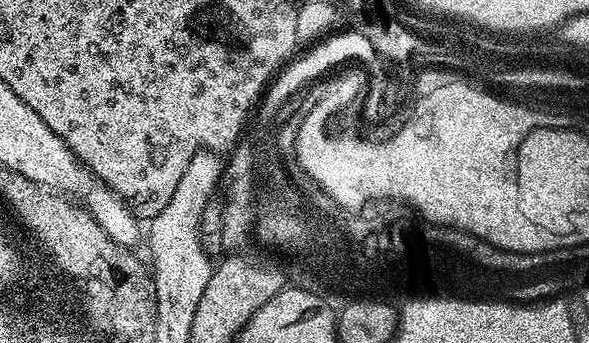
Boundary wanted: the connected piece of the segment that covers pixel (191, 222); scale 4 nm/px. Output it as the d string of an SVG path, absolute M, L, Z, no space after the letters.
M206 153L195 154L189 167L185 168L169 206L148 223L157 322L179 322L183 314L191 314L192 318L196 316L197 304L214 270L213 262L210 262L201 242L199 224L216 186L222 181L222 169L220 157Z

